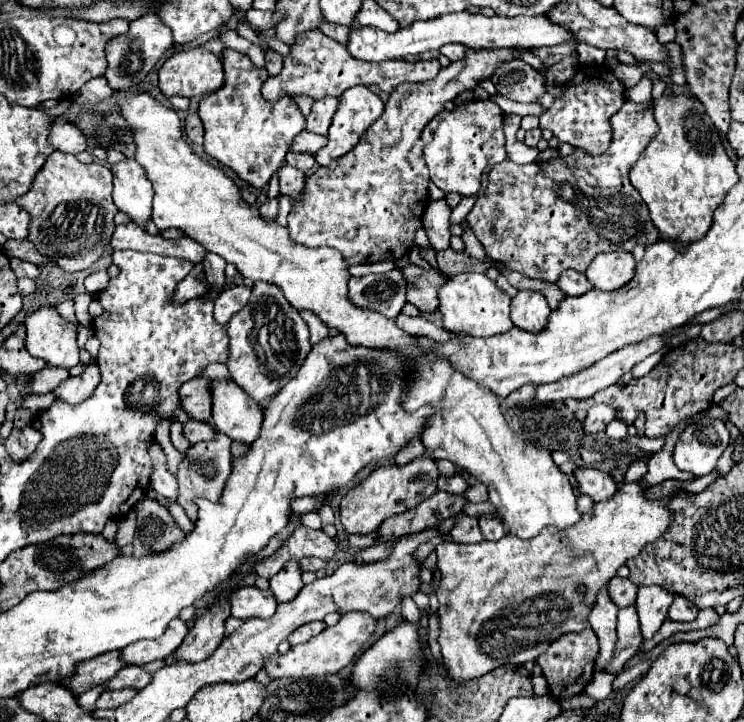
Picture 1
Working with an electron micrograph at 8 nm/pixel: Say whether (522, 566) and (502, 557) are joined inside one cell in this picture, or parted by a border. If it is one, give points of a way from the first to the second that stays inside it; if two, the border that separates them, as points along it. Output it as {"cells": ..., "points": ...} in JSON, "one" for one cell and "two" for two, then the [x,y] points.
{"cells":"one","points":[[515,561]]}

